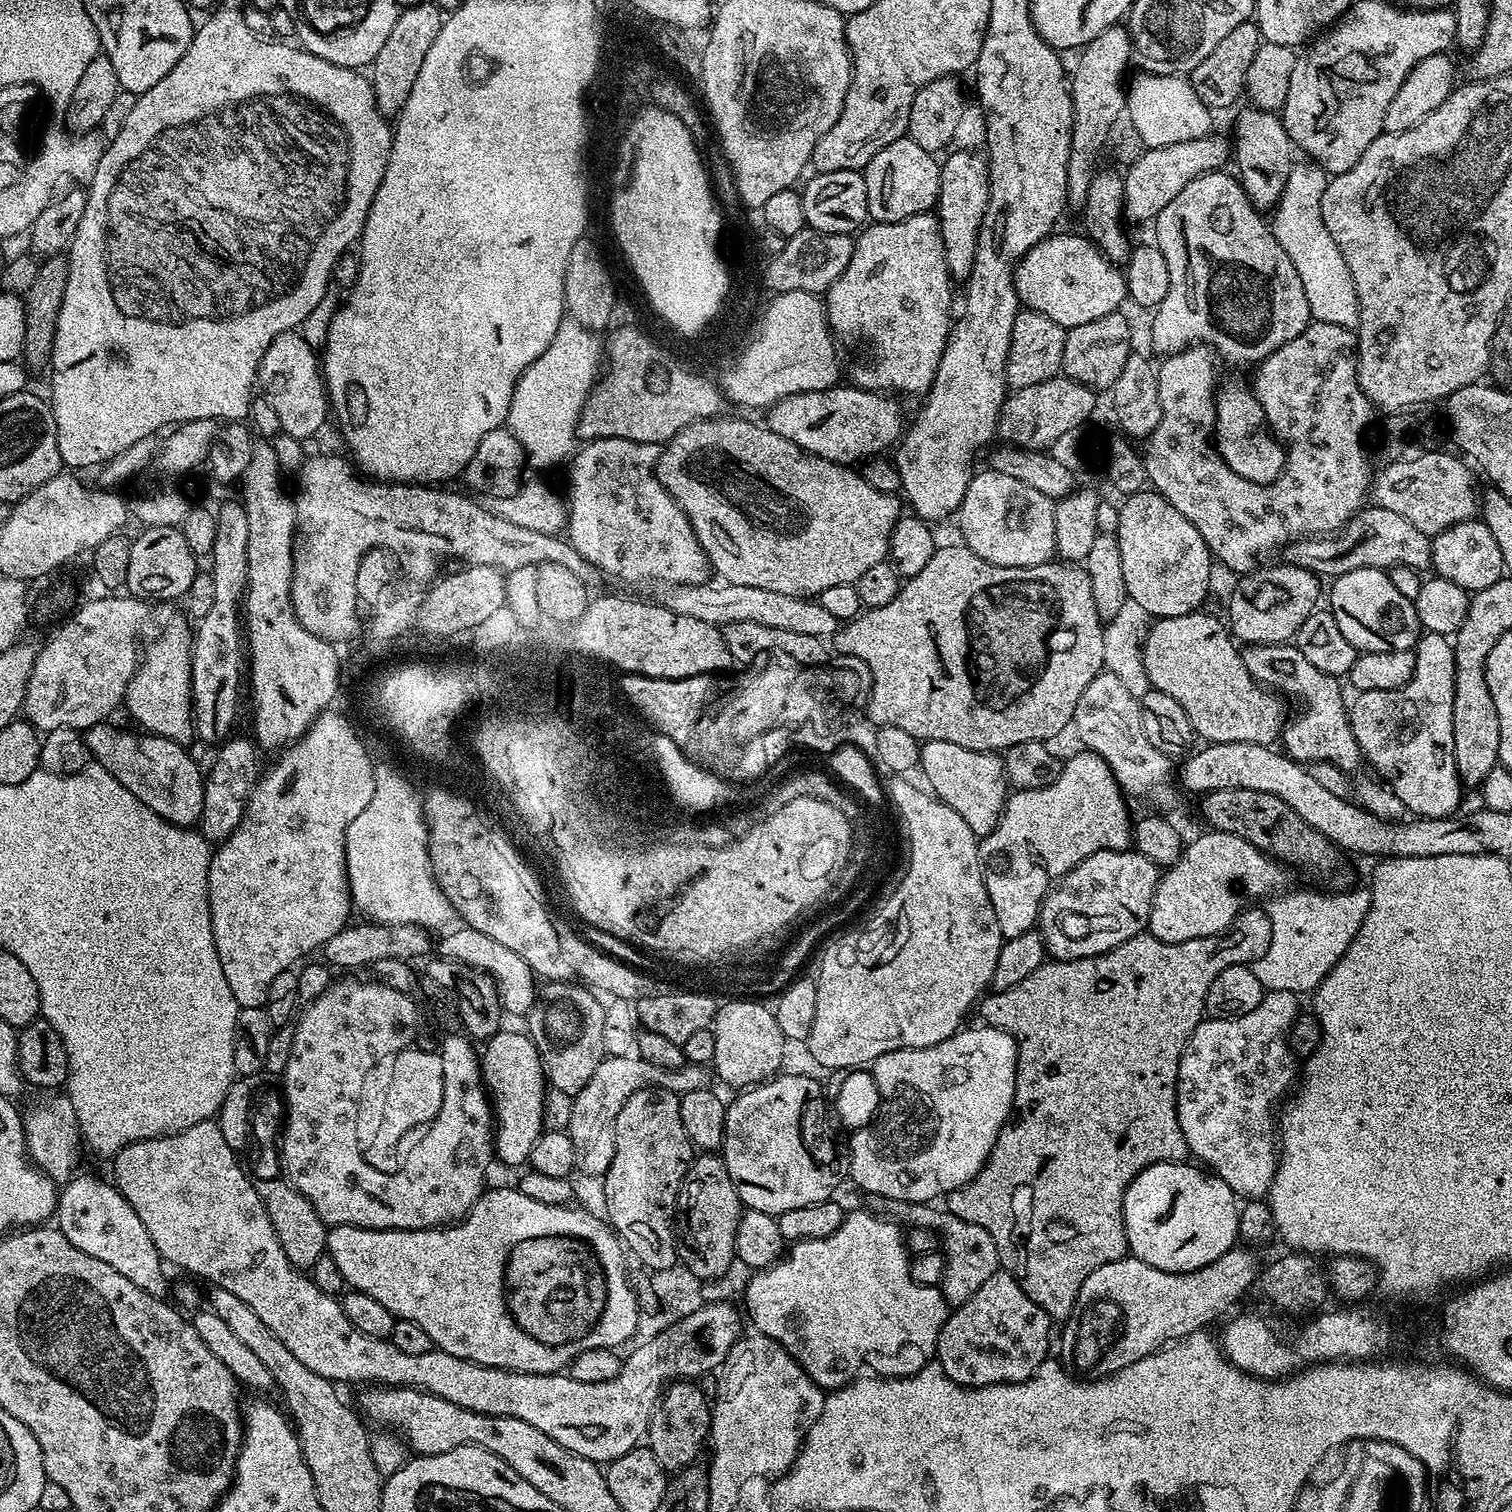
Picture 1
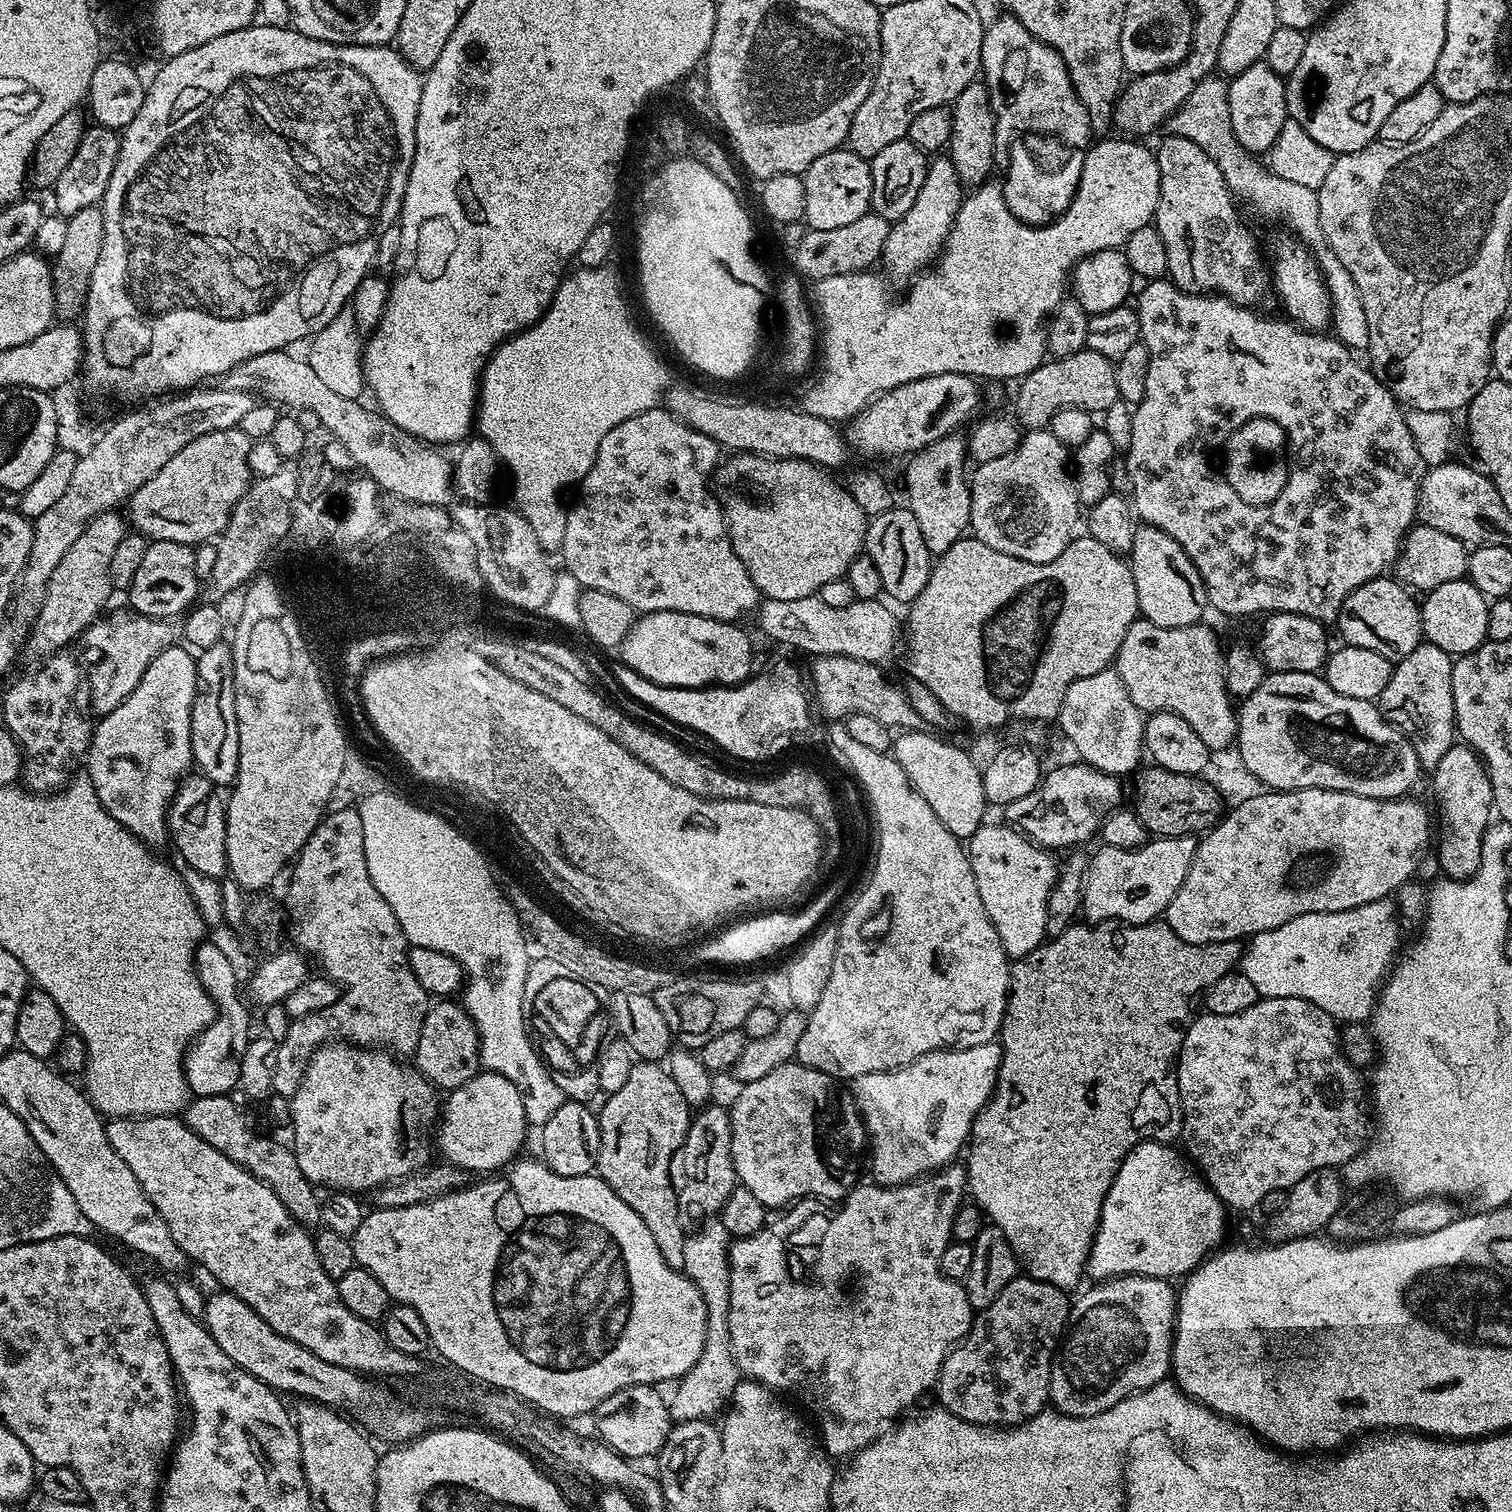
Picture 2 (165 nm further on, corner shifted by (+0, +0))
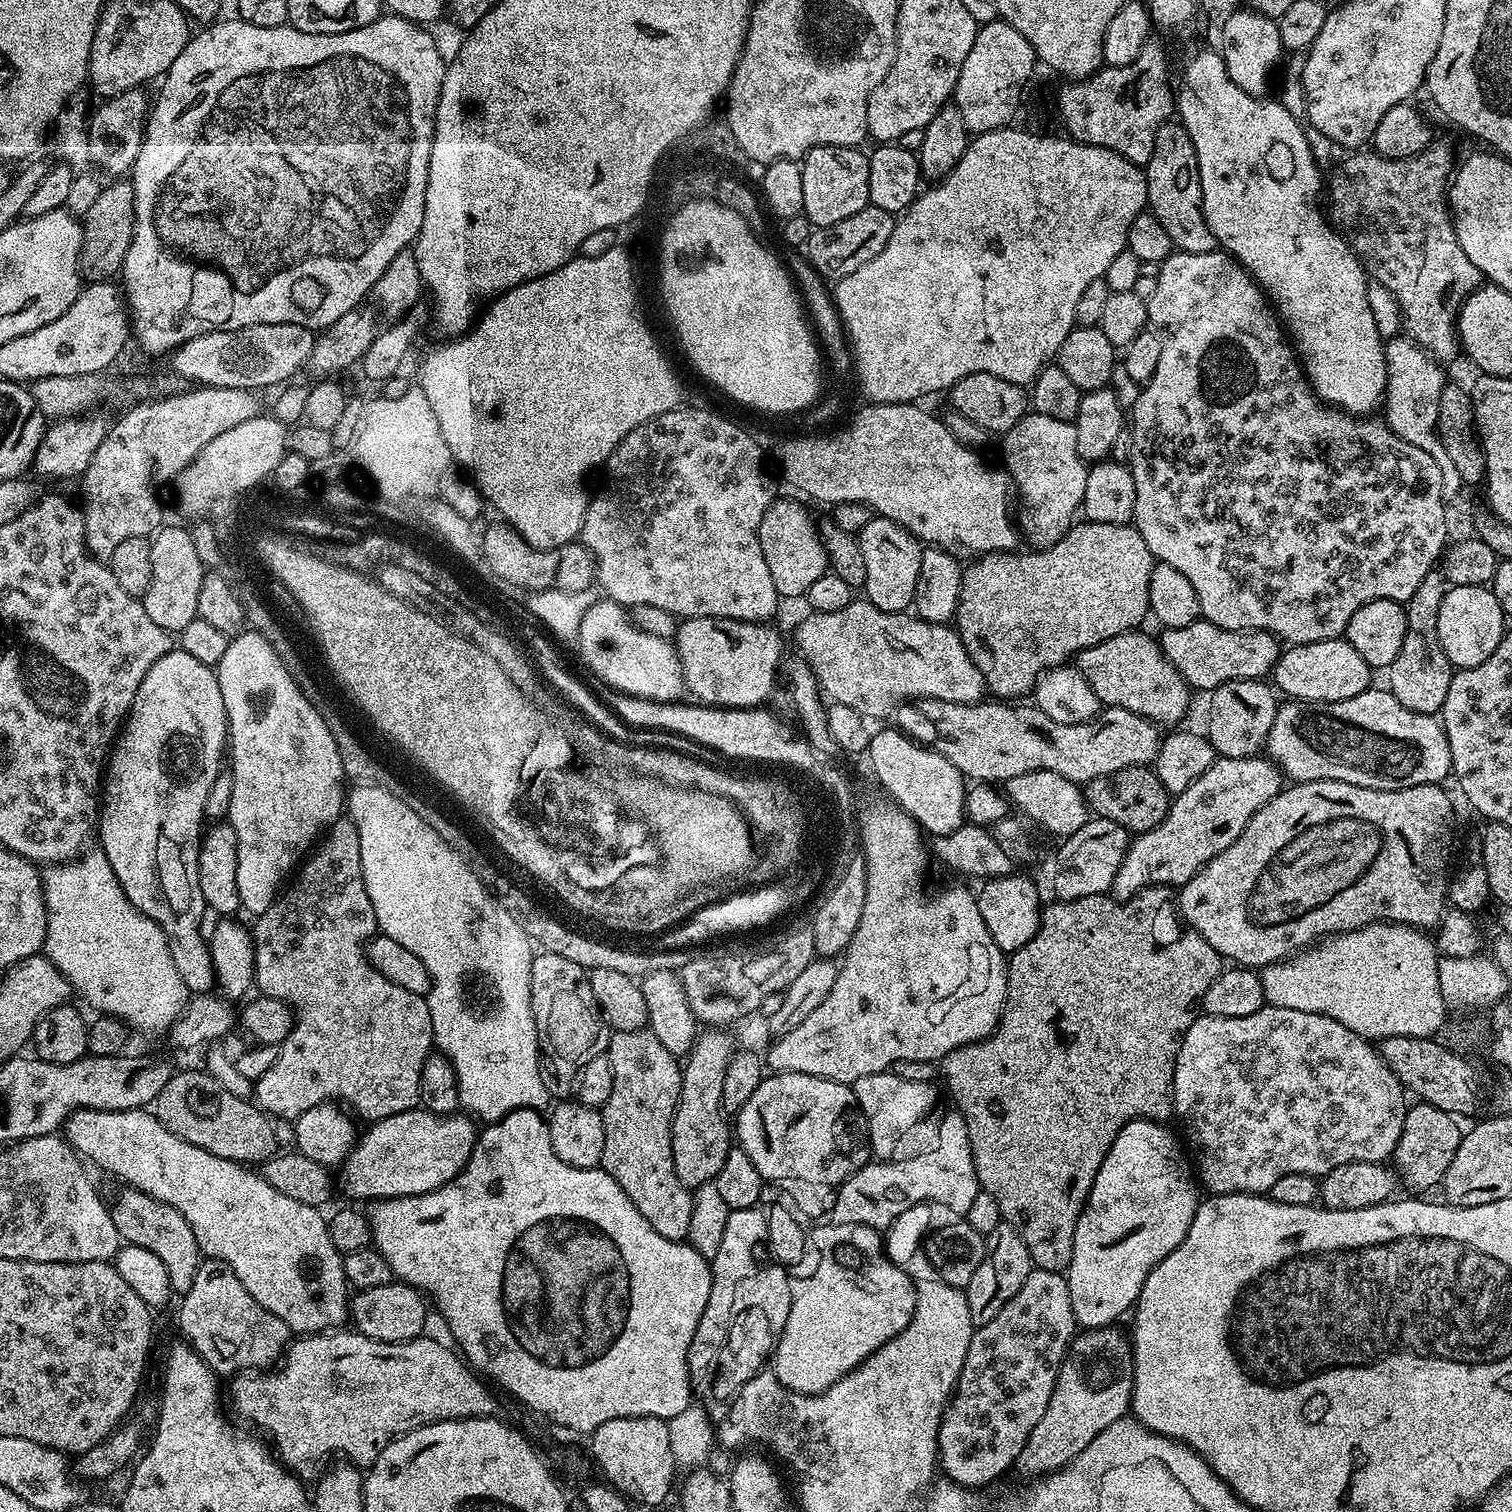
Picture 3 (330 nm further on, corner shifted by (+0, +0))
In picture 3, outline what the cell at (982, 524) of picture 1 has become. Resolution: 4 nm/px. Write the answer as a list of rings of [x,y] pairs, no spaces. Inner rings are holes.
[[[1029,411],[1009,432],[1003,433],[1004,461],[1002,467],[1008,473],[1015,495],[1018,497],[1018,528],[1029,540],[1029,545],[1037,549],[1048,548],[1056,544],[1068,533],[1077,519],[1086,494],[1086,474],[1089,465],[1078,454],[1078,434],[1071,420],[1046,418],[1046,414]]]

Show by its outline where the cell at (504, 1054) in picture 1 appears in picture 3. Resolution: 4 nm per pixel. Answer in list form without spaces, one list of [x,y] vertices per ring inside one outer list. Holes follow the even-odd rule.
[[[422,1106],[406,1110],[402,1114],[394,1114],[390,1118],[382,1118],[371,1125],[368,1133],[361,1135],[352,1148],[351,1154],[344,1160],[338,1172],[338,1180],[344,1183],[344,1192],[356,1200],[379,1202],[393,1200],[399,1196],[417,1196],[438,1190],[448,1184],[468,1165],[472,1157],[472,1147],[476,1144],[478,1128],[473,1117],[468,1114],[439,1116],[428,1112]]]

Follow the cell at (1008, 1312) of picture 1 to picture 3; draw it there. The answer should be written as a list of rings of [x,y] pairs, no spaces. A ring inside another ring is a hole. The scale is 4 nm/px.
[[[1033,1267],[1026,1282],[1022,1282],[1022,1290],[1018,1290],[1018,1294],[1014,1294],[1014,1298],[1010,1298],[1010,1302],[1006,1302],[1006,1306],[1002,1306],[1002,1310],[998,1310],[998,1314],[994,1314],[994,1318],[990,1318],[990,1322],[979,1325],[973,1331],[960,1377],[956,1380],[956,1387],[952,1389],[948,1407],[944,1410],[944,1417],[940,1419],[940,1429],[938,1430],[938,1442],[936,1443],[938,1464],[947,1479],[954,1481],[955,1484],[961,1484],[966,1489],[978,1490],[982,1484],[990,1483],[995,1476],[1002,1475],[1007,1468],[1009,1471],[1015,1465],[1016,1453],[1022,1450],[1022,1446],[1026,1446],[1026,1438],[1030,1434],[1030,1430],[1034,1430],[1034,1426],[1038,1426],[1038,1418],[1042,1418],[1042,1414],[1046,1414],[1046,1402],[1050,1402],[1050,1394],[1054,1390],[1054,1382],[1060,1369],[1059,1363],[1064,1359],[1068,1345],[1071,1344],[1072,1338],[1077,1335],[1077,1332],[1076,1315],[1070,1306],[1070,1286],[1067,1275],[1064,1272],[1051,1272],[1038,1267]]]

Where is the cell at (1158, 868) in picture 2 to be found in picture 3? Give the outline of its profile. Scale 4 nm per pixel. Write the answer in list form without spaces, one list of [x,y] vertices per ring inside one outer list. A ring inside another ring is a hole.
[[[1257,754],[1246,758],[1219,757],[1202,778],[1190,782],[1184,792],[1175,793],[1166,818],[1157,828],[1139,833],[1129,843],[1126,858],[1114,874],[1113,900],[1128,900],[1144,888],[1182,886],[1199,868],[1222,854],[1242,830],[1246,822],[1270,798],[1282,790],[1282,773],[1271,759]]]

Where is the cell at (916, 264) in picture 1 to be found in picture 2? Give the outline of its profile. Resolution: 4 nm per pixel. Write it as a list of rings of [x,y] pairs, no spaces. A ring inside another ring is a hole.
[[[947,154],[933,155],[928,162],[926,182],[922,182],[922,190],[918,190],[914,206],[910,206],[904,217],[892,224],[890,234],[886,238],[882,264],[888,267],[889,277],[892,275],[896,280],[911,281],[939,257],[944,251],[944,244],[948,240],[965,195],[966,186],[961,183],[958,170],[954,170],[951,158]]]

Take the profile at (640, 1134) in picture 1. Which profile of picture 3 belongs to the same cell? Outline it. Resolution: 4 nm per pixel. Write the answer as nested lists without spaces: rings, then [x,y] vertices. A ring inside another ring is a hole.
[[[650,1030],[612,1032],[607,1053],[614,1070],[614,1090],[602,1115],[606,1142],[599,1167],[609,1172],[638,1206],[638,1214],[667,1240],[687,1241],[693,1193],[678,1178],[672,1157],[672,1119],[680,1097],[682,1064]]]

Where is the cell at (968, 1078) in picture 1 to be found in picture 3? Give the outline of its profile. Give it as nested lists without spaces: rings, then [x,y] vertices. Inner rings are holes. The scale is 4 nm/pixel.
[[[889,1070],[866,1074],[850,1086],[864,1112],[864,1120],[868,1124],[870,1152],[876,1158],[891,1157],[900,1140],[900,1132],[914,1127],[936,1104],[936,1092],[926,1081],[907,1080],[906,1077],[895,1076],[894,1073],[895,1071]]]

